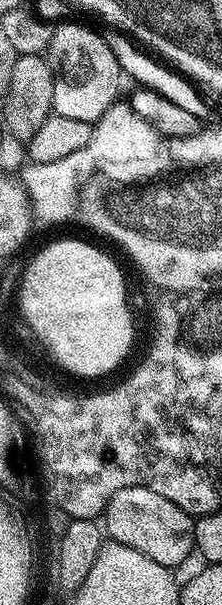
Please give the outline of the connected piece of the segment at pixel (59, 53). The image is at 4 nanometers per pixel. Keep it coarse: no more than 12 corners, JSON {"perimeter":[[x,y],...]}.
{"perimeter":[[62,21],[53,114],[93,125],[124,74],[105,34]]}

